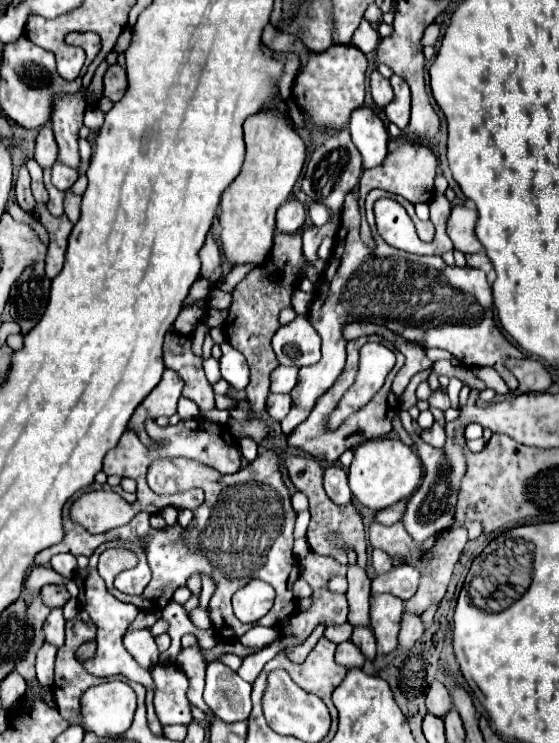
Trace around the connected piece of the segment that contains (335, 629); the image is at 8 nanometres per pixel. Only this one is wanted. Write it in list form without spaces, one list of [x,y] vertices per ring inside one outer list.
[[[342,624],[342,626],[328,626],[324,630],[324,636],[334,642],[334,644],[340,644],[344,640],[350,640],[350,634],[352,634],[352,624]]]

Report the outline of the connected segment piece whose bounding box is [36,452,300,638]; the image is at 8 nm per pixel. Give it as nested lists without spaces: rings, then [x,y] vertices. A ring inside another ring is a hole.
[[[264,452],[246,468],[230,476],[222,476],[220,472],[208,466],[202,466],[194,460],[164,458],[164,460],[156,460],[150,466],[148,484],[158,494],[174,494],[176,490],[188,490],[188,488],[200,486],[206,492],[206,500],[200,508],[194,510],[194,518],[186,530],[182,530],[180,524],[156,530],[148,522],[150,514],[138,512],[138,516],[126,526],[112,528],[104,534],[90,534],[86,528],[72,522],[70,520],[72,500],[70,500],[64,506],[64,518],[66,518],[64,540],[48,550],[42,550],[36,556],[36,564],[46,566],[48,560],[58,552],[70,552],[74,556],[90,556],[100,544],[110,540],[140,542],[146,548],[152,580],[138,598],[128,598],[126,594],[116,592],[114,596],[118,600],[132,602],[136,604],[138,610],[144,610],[144,612],[160,612],[172,600],[172,594],[178,588],[186,586],[186,580],[192,574],[210,576],[210,566],[212,566],[214,570],[220,570],[226,576],[226,580],[214,580],[216,592],[212,594],[210,606],[208,606],[212,626],[218,634],[220,634],[220,628],[230,630],[232,638],[240,638],[244,632],[248,632],[248,624],[242,624],[236,620],[230,598],[236,590],[240,590],[244,584],[248,584],[248,580],[254,580],[254,578],[268,582],[276,590],[276,600],[272,610],[264,618],[260,618],[258,624],[276,626],[286,614],[286,610],[294,606],[292,584],[300,576],[296,556],[292,552],[292,530],[294,530],[296,512],[290,506],[290,494],[280,478],[276,454]]]

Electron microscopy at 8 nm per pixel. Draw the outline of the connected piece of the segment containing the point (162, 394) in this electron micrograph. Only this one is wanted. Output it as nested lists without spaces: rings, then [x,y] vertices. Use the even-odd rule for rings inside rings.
[[[166,370],[162,380],[156,384],[156,388],[148,394],[148,398],[144,398],[140,402],[140,408],[136,408],[128,428],[138,432],[138,436],[140,436],[140,424],[146,418],[176,414],[176,402],[182,394],[182,388],[184,388],[184,382],[180,380],[180,376],[172,370]]]

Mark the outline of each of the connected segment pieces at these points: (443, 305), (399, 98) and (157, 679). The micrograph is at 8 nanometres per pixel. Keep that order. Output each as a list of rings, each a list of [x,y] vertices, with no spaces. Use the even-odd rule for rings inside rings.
[[[373,189],[366,197],[366,219],[370,225],[372,238],[376,242],[374,248],[368,248],[362,238],[360,238],[360,222],[361,215],[359,211],[358,198],[352,193],[346,195],[344,208],[342,208],[342,226],[336,232],[336,240],[334,240],[334,252],[330,258],[330,264],[324,272],[324,276],[318,282],[318,288],[314,292],[314,300],[312,300],[312,308],[310,308],[310,324],[314,326],[314,330],[320,334],[322,338],[322,360],[318,364],[300,368],[298,374],[298,384],[296,388],[292,388],[290,396],[292,396],[292,408],[290,414],[280,422],[282,424],[282,432],[290,434],[300,422],[304,422],[314,406],[314,402],[336,382],[336,378],[340,376],[340,372],[344,370],[344,362],[346,362],[346,340],[342,334],[344,324],[350,322],[358,322],[358,320],[366,320],[366,322],[378,322],[386,328],[390,328],[392,332],[400,334],[402,338],[416,342],[424,348],[442,348],[448,350],[452,356],[456,356],[466,368],[474,368],[474,366],[490,366],[494,368],[504,382],[516,390],[518,388],[518,380],[512,376],[512,372],[508,372],[504,360],[508,358],[526,358],[514,344],[510,344],[504,334],[498,330],[498,326],[494,324],[492,318],[492,290],[490,284],[486,280],[484,270],[476,270],[476,268],[452,268],[446,266],[446,262],[440,256],[418,256],[418,254],[408,254],[402,250],[396,250],[392,246],[388,246],[376,232],[376,222],[374,216],[374,202],[380,198],[392,198],[398,201],[411,217],[414,222],[417,233],[422,236],[434,236],[434,224],[430,220],[422,221],[418,219],[414,212],[414,205],[399,195],[388,194],[388,192],[380,189]]]
[[[392,74],[390,84],[394,88],[394,100],[384,108],[384,112],[386,112],[386,118],[390,122],[394,122],[400,130],[404,130],[408,126],[408,120],[410,120],[410,88],[396,74]]]
[[[156,664],[152,670],[154,680],[154,708],[162,726],[190,724],[190,704],[186,698],[188,678],[178,664]]]

